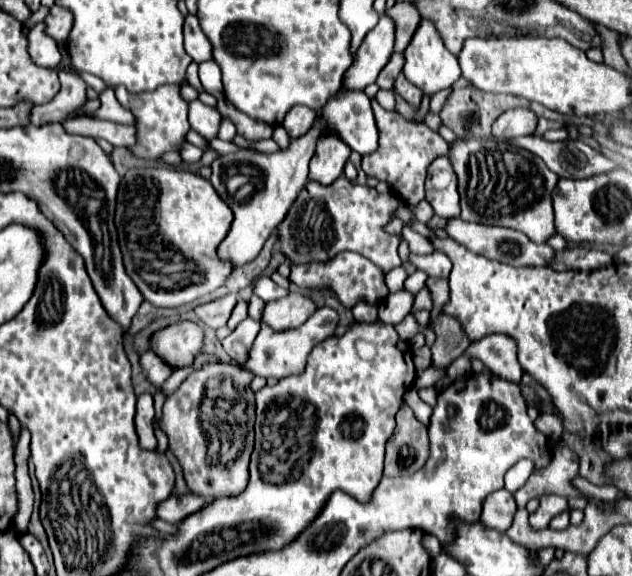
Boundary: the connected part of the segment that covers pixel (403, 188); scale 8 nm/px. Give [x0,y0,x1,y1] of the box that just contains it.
[362,99,450,205]

